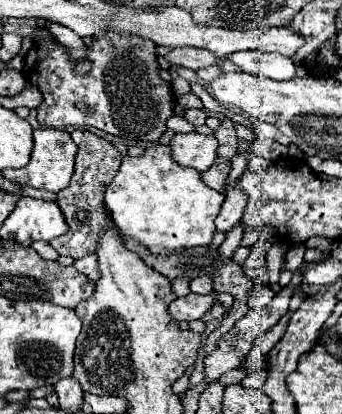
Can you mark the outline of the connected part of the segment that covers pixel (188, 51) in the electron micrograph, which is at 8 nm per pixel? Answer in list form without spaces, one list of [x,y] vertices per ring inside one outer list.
[[[173,48],[167,56],[165,56],[171,64],[179,64],[191,70],[199,70],[199,68],[209,68],[215,66],[219,60],[225,60],[213,52],[207,50],[199,50],[199,48]]]

